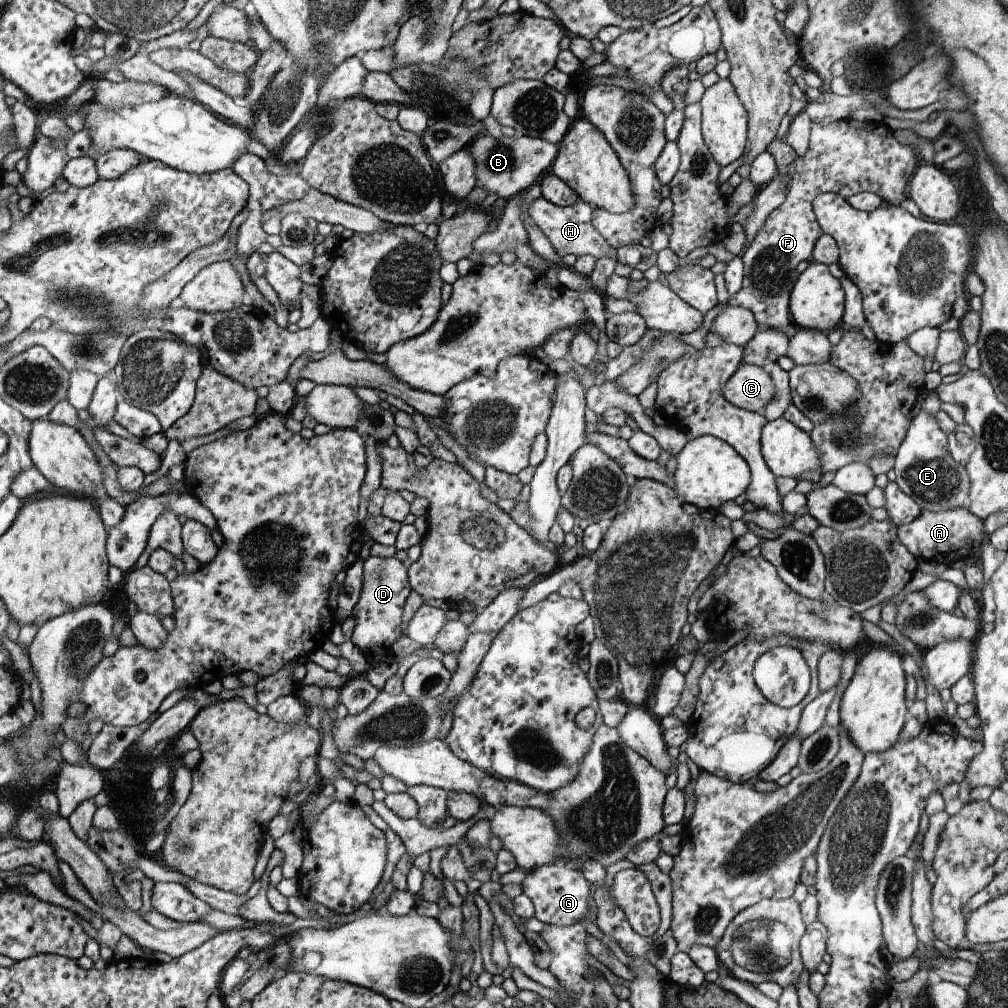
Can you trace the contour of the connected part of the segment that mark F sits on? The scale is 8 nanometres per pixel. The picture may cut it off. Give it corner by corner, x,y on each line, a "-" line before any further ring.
851,118
828,126
811,124
808,151
795,159
787,182
786,199
766,218
755,240
741,253
744,277
742,289
728,305
746,308
758,324
784,331
789,338
796,334
789,312
796,266
813,254
816,242
823,236
813,212
813,201
823,193
835,193
848,199
861,193
873,193
890,205
906,200
906,186
917,168
917,152
902,144
882,122
859,122

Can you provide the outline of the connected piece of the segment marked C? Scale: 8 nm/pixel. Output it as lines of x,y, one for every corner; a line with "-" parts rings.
743,363
721,389
721,396
730,405
753,412
762,412
775,395
768,369
747,363

